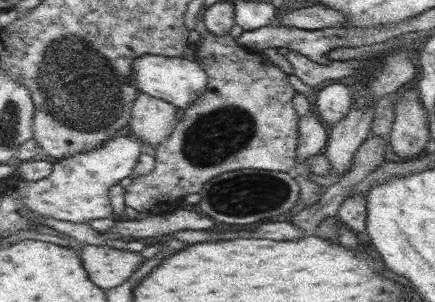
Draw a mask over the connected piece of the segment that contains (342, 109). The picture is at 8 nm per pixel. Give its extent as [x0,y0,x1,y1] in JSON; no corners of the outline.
[313,83,353,127]

